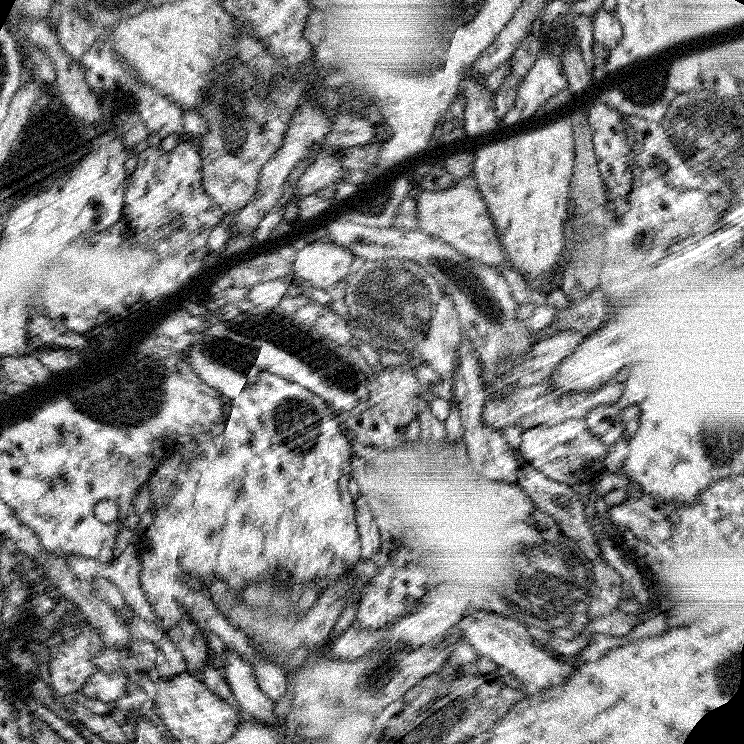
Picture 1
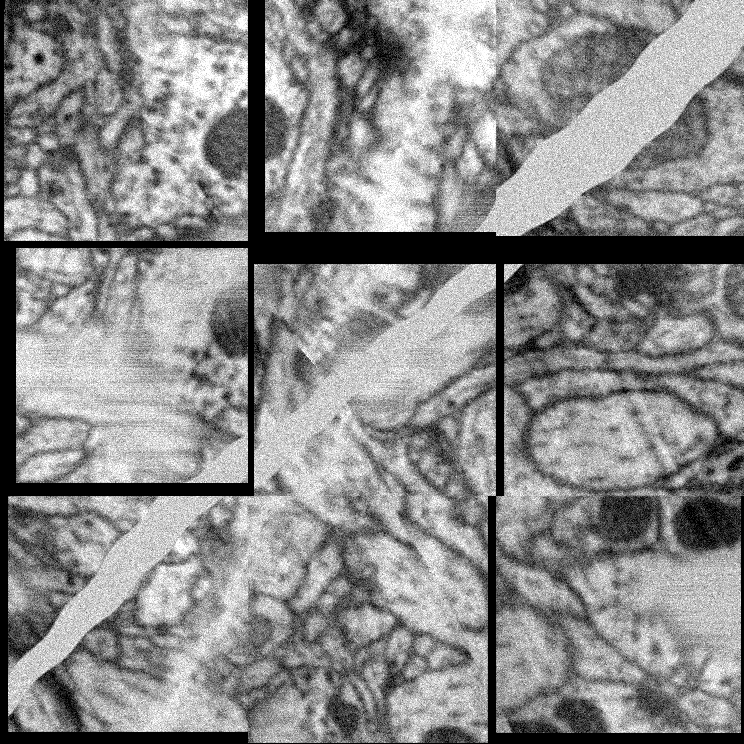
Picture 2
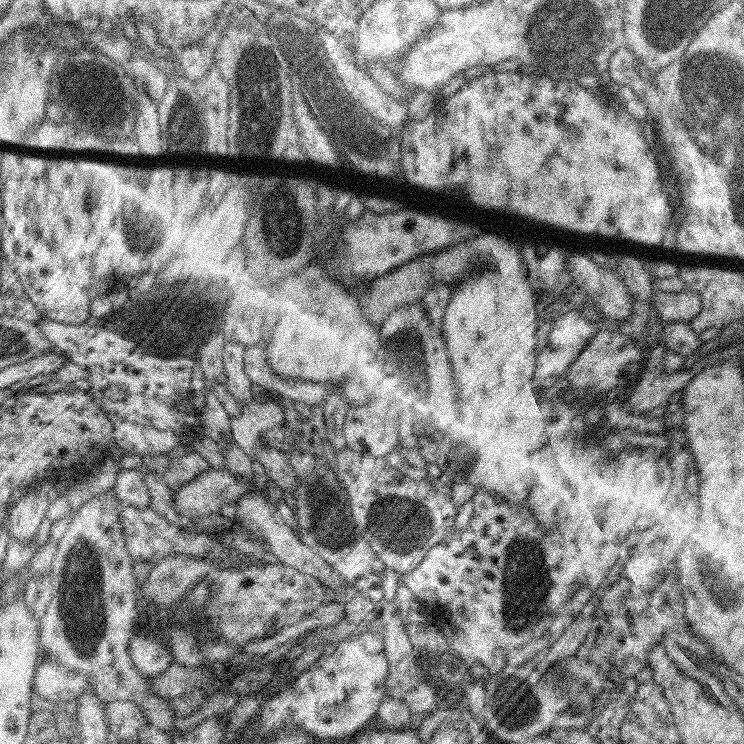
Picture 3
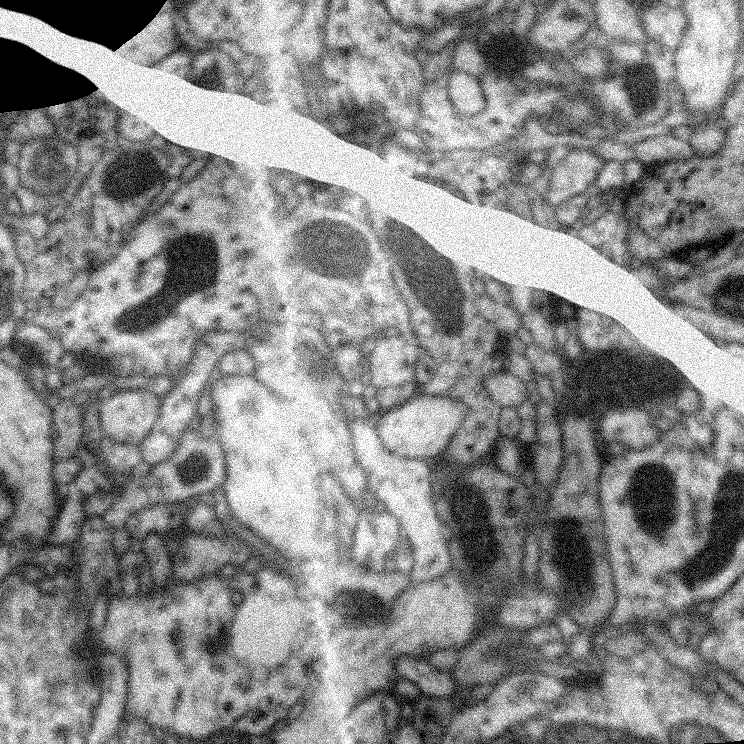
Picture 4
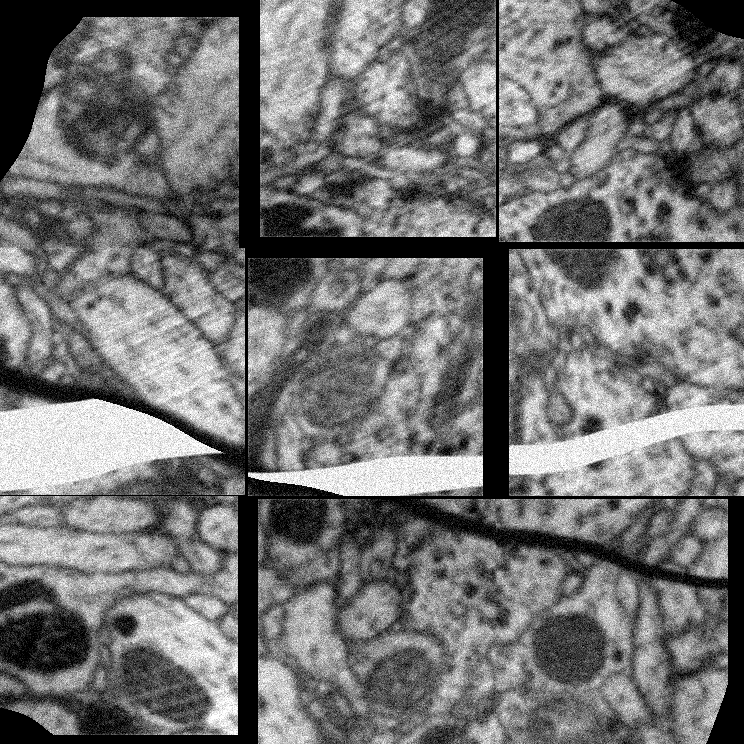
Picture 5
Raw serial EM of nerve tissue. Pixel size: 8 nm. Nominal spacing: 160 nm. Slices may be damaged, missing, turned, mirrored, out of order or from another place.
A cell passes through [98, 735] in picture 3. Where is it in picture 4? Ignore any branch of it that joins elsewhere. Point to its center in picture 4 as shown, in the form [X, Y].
[618, 19]

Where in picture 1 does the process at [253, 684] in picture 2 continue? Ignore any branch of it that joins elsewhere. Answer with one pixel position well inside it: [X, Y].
[553, 499]

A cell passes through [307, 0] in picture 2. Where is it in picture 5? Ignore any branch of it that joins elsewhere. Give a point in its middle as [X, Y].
[607, 126]

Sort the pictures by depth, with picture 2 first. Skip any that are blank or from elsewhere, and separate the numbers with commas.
2, 1, 5, 4, 3

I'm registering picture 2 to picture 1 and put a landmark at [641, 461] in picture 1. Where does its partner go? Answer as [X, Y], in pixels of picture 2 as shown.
[369, 690]

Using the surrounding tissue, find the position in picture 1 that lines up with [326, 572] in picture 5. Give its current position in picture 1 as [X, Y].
[520, 436]

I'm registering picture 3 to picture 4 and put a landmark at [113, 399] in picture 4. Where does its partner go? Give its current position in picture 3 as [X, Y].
[600, 394]

